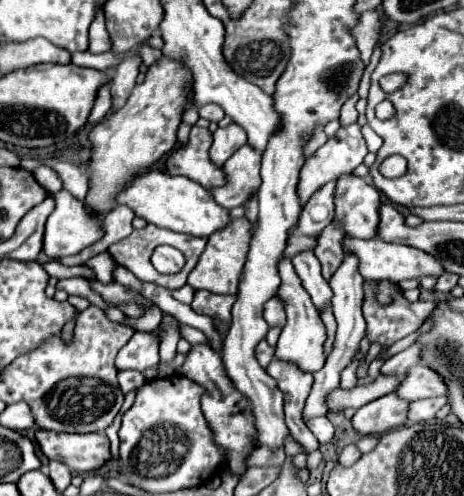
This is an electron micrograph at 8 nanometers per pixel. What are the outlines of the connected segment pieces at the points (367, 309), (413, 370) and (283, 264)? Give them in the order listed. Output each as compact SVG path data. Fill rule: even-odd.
M364 281L364 305L362 305L362 311L364 311L364 319L368 323L368 329L366 329L368 341L378 343L380 347L390 347L398 339L414 333L424 323L424 319L430 315L434 305L436 305L434 301L414 301L414 303L410 303L410 301L404 299L402 291L398 291L392 297L390 303L382 305L376 299L376 283L374 281Z
M416 365L416 367L410 367L410 371L400 381L400 385L396 387L394 393L404 401L414 401L414 399L444 395L446 385L442 383L442 379L438 379L436 371L430 371L428 367L422 367L422 365Z
M282 255L280 263L278 263L278 271L280 271L280 277L282 277L282 283L280 283L278 291L276 291L276 297L284 303L284 309L286 309L286 315L288 315L288 323L280 333L280 339L278 339L278 345L276 345L276 357L292 361L292 363L298 363L298 367L302 367L302 371L314 373L326 361L324 347L322 347L324 341L326 341L326 327L324 327L324 323L320 319L320 313L314 307L310 295L302 287L302 281L294 271L292 261Z

